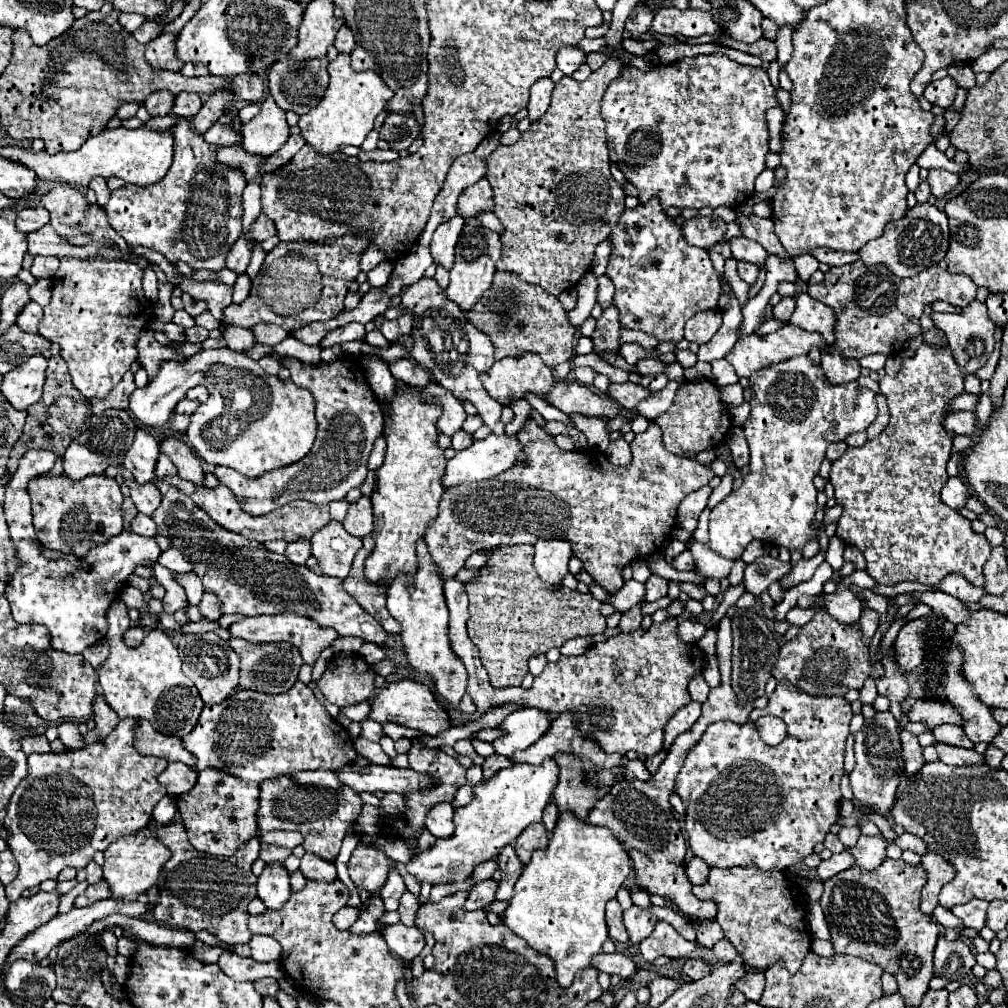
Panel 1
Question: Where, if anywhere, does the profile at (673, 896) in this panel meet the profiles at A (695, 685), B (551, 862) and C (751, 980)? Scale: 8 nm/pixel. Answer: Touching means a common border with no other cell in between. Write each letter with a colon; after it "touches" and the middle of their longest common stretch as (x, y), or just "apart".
A: touches (707, 696)
B: touches (614, 836)
C: apart

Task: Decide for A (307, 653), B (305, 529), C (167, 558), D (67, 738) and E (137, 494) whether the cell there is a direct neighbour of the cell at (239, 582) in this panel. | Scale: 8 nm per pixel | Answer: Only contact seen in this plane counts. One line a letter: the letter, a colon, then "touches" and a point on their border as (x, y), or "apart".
A: touches (297, 614)
B: touches (227, 529)
C: touches (184, 555)
D: apart
E: touches (160, 495)

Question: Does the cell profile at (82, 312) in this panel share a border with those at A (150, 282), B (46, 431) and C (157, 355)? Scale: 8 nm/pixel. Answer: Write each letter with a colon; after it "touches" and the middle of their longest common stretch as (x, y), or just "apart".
A: touches (143, 289)
B: touches (71, 378)
C: touches (137, 341)

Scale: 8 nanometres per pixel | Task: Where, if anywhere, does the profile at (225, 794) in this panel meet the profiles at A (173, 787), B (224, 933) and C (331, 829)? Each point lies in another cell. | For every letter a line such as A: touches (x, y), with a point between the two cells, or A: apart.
A: touches (192, 786)
B: touches (209, 853)
C: touches (257, 809)

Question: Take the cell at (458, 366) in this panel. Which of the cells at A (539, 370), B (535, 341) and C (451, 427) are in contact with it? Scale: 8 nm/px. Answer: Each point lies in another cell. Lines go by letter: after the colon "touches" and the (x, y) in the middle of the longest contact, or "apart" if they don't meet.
A: touches (484, 386)
B: touches (481, 333)
C: touches (448, 391)

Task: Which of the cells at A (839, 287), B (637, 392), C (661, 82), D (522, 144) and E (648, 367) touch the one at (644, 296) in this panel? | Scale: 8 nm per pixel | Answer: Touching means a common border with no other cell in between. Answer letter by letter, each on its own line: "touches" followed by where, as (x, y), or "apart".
A: apart
B: apart
C: touches (658, 199)
D: touches (616, 222)
E: apart

